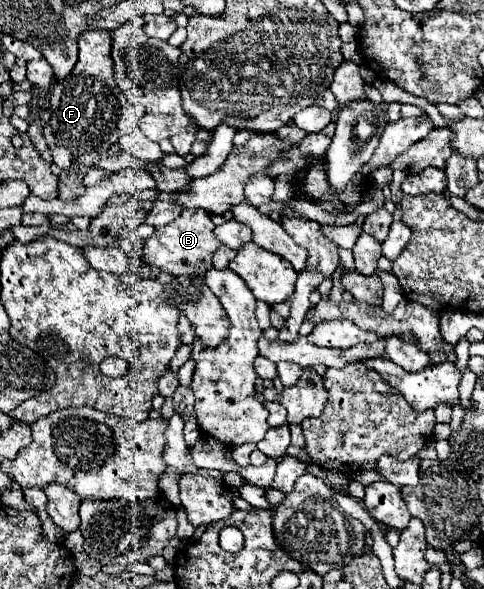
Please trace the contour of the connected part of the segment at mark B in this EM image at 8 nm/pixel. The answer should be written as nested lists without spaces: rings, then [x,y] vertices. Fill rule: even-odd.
[[[202,208],[182,210],[182,214],[172,224],[156,228],[154,236],[146,240],[144,262],[174,276],[180,276],[180,274],[204,276],[206,270],[212,266],[212,254],[218,250],[218,246],[220,242],[214,236],[214,224],[208,212],[202,212]]]

